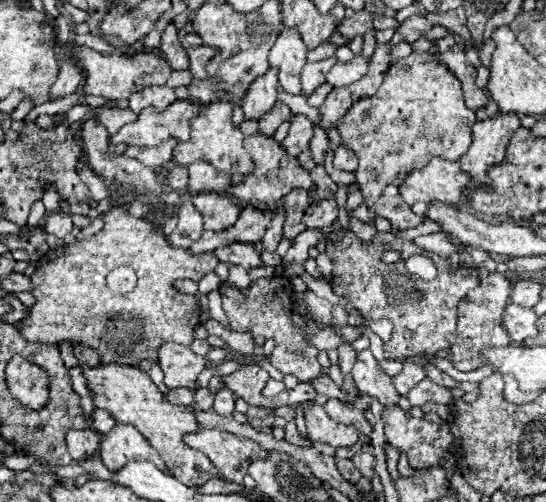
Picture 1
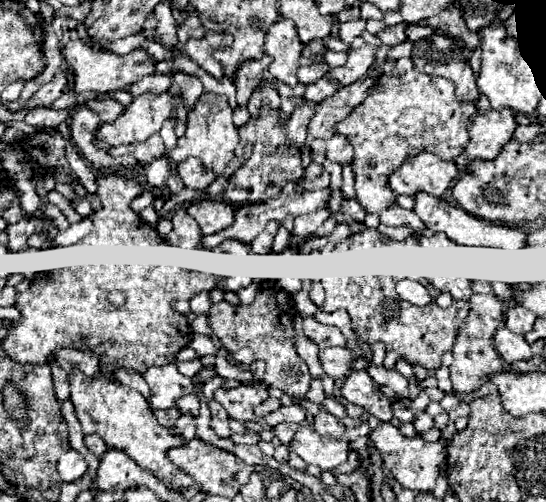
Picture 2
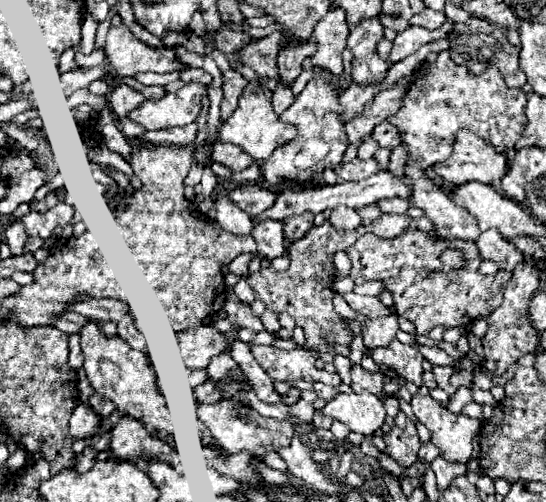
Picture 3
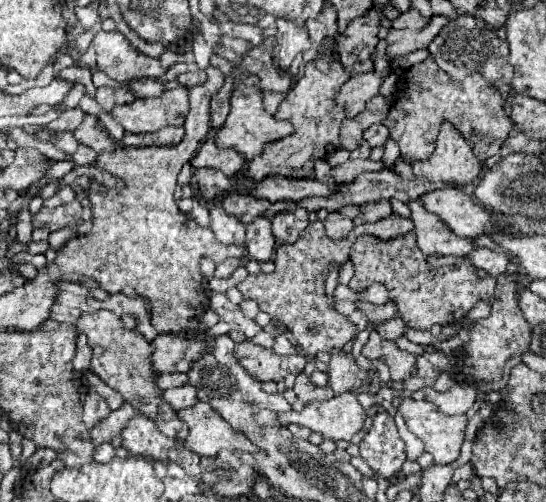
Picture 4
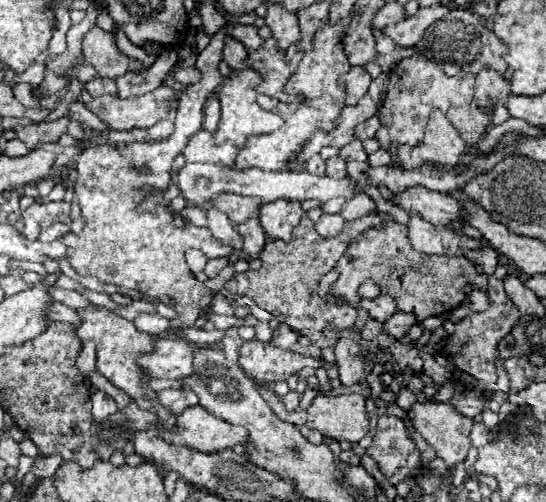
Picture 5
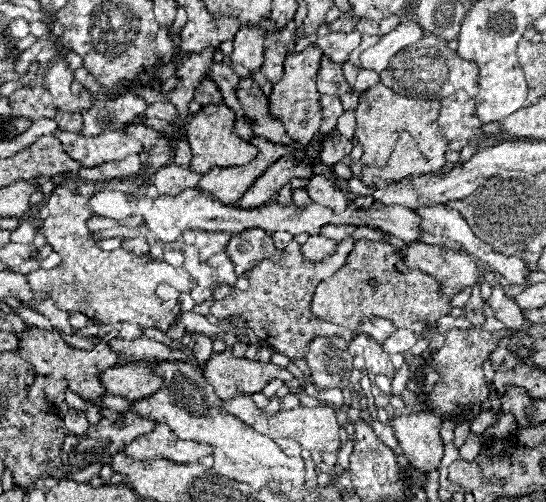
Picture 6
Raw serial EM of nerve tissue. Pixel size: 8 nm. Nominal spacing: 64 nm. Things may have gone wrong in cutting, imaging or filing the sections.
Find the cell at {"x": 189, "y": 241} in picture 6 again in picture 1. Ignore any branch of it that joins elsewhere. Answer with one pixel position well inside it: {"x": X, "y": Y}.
{"x": 219, "y": 213}

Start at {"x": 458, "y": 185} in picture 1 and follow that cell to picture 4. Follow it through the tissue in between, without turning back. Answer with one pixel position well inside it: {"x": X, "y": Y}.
{"x": 453, "y": 161}

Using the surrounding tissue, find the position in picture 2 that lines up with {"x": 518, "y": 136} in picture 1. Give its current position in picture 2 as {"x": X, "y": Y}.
{"x": 512, "y": 138}

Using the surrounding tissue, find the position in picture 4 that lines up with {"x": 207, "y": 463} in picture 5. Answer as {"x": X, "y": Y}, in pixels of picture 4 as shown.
{"x": 198, "y": 460}

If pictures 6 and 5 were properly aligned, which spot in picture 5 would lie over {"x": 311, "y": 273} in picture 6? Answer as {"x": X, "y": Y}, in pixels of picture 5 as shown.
{"x": 323, "y": 252}

